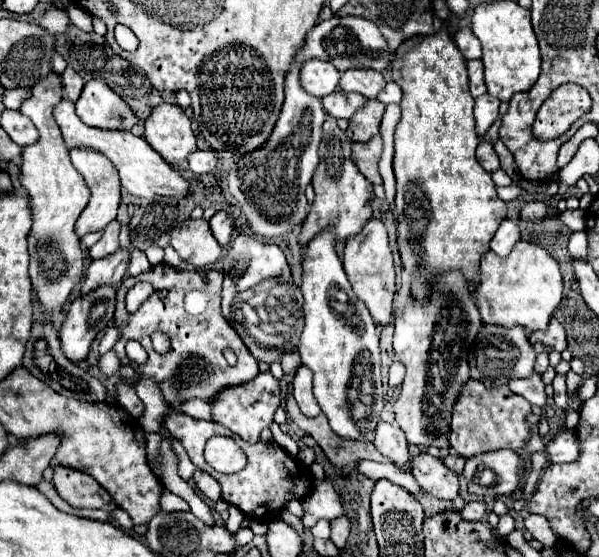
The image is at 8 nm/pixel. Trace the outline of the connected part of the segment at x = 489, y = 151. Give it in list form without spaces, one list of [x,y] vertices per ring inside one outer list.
[[[481,142],[477,148],[477,160],[487,172],[495,172],[499,168],[499,158],[489,142]]]

